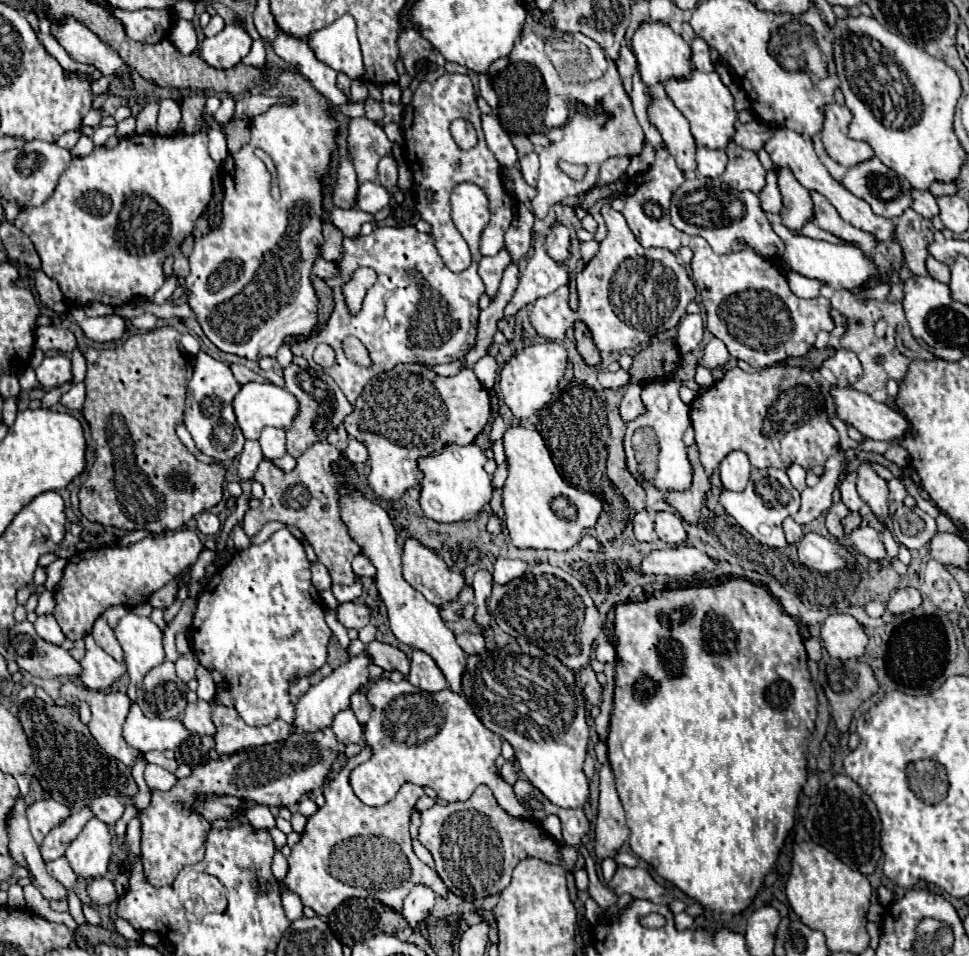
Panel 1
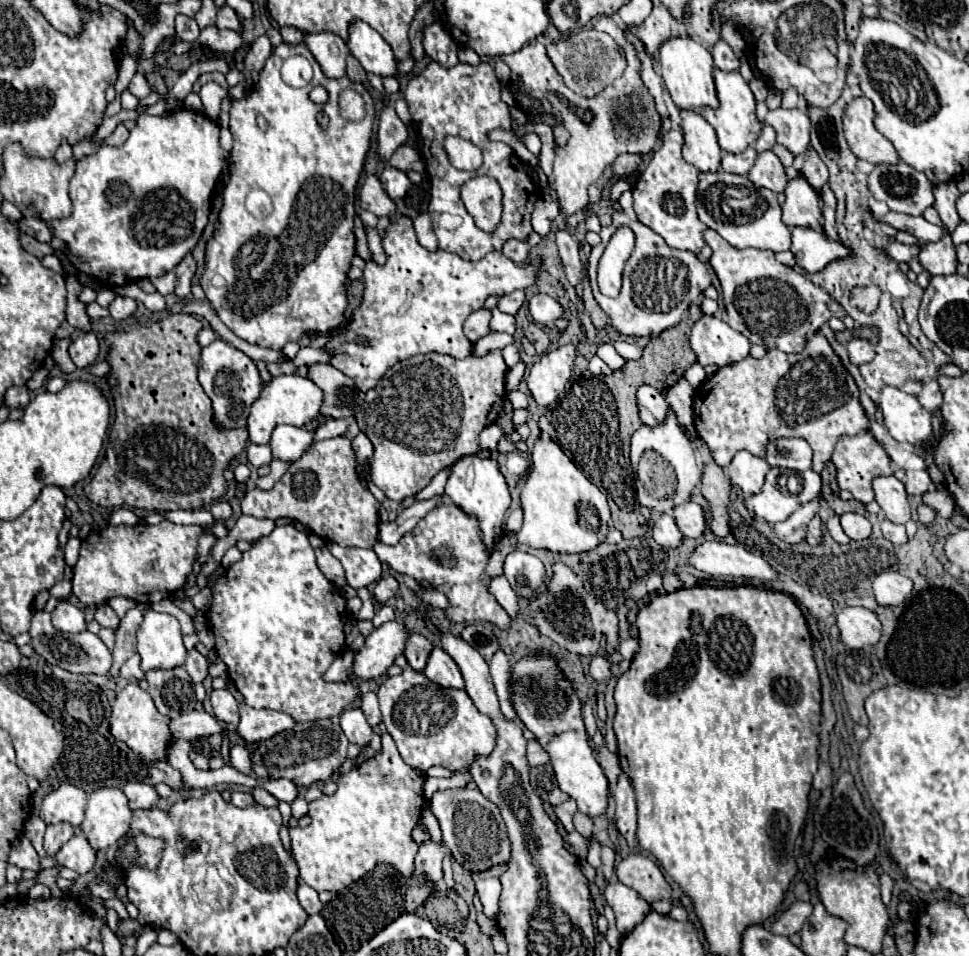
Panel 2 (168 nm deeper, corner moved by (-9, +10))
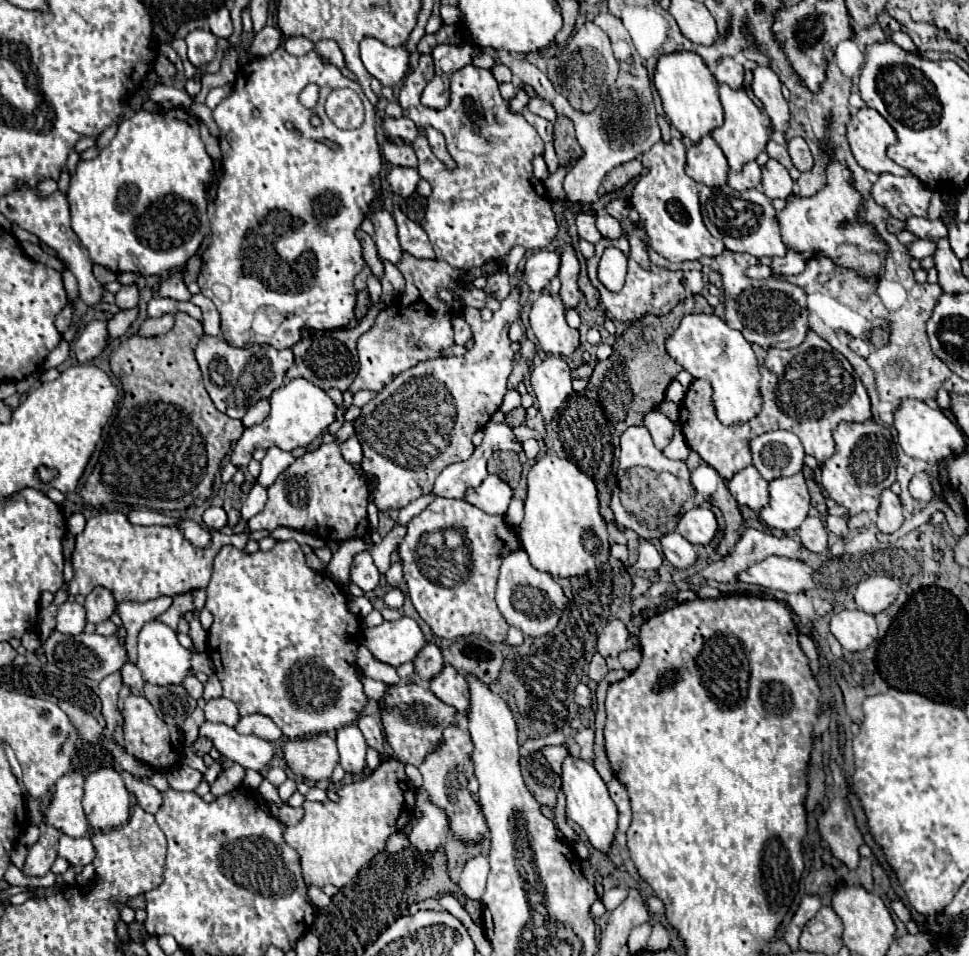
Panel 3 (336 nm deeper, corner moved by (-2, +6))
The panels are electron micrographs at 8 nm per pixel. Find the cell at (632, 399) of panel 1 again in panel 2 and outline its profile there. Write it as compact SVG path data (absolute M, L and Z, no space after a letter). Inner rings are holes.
M639 386L637 390L637 406L643 424L647 426L659 426L667 418L667 404L659 390L651 386Z

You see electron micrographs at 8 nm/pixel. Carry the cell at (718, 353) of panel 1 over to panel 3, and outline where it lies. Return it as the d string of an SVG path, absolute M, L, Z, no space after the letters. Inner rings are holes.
M690 314L686 316L672 338L666 340L668 354L682 364L686 372L694 378L704 378L714 388L714 404L718 418L724 424L740 424L750 420L760 412L760 394L758 394L758 364L752 352L752 346L744 340L738 330L726 326L714 314Z

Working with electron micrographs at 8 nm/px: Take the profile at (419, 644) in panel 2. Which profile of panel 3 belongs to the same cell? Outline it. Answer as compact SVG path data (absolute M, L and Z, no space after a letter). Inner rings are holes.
M426 644L422 648L422 652L418 652L418 656L414 658L414 668L416 668L416 676L420 680L430 680L434 678L444 666L444 660L442 660L442 654L438 650L436 644Z

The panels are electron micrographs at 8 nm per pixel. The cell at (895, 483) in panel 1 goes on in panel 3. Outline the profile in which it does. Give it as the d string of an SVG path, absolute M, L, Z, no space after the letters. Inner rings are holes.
M920 472L910 480L910 494L922 502L928 502L934 496L934 490L932 490L932 484L926 472Z

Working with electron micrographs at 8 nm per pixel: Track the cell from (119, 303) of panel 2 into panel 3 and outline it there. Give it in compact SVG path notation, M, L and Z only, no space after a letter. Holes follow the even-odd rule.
M132 284L132 286L122 286L122 288L114 294L114 298L116 298L116 306L118 306L120 310L136 308L136 304L138 304L138 286L136 286L136 284Z

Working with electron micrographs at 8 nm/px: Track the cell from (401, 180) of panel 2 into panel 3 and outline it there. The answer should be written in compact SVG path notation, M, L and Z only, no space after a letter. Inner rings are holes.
M394 166L386 176L384 176L384 188L390 194L396 196L410 196L416 190L416 184L420 180L420 174L416 168L402 168Z

